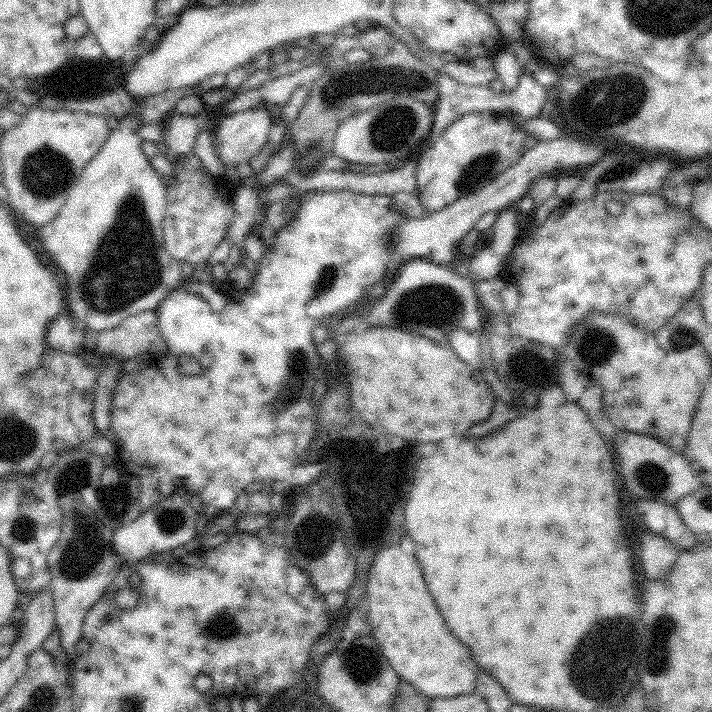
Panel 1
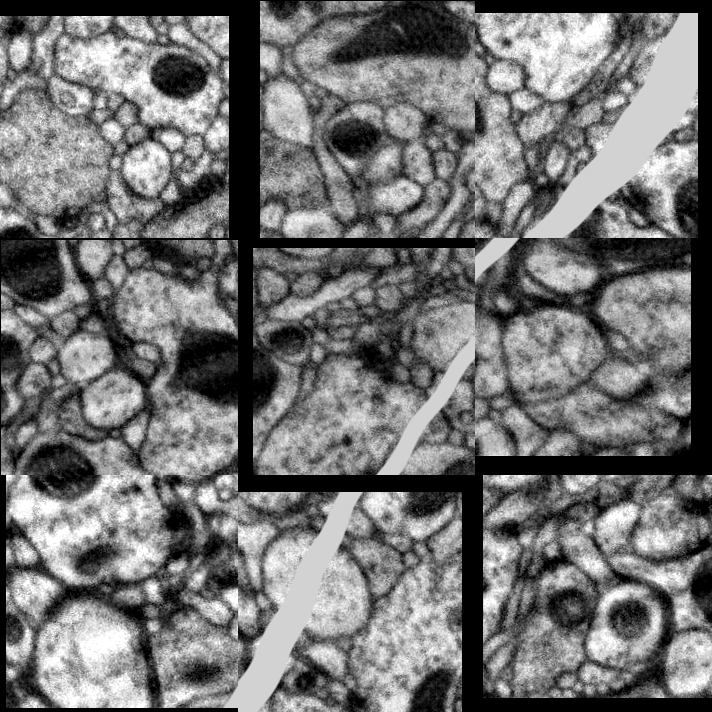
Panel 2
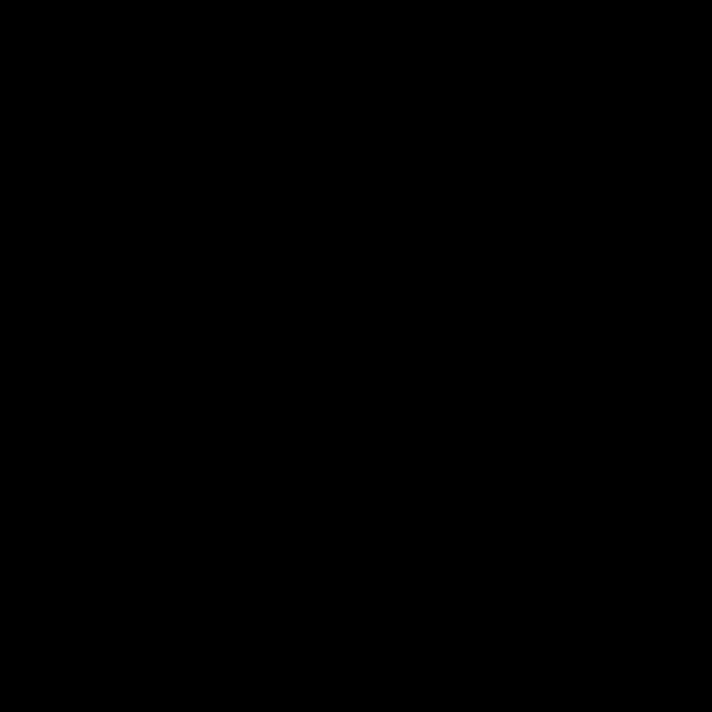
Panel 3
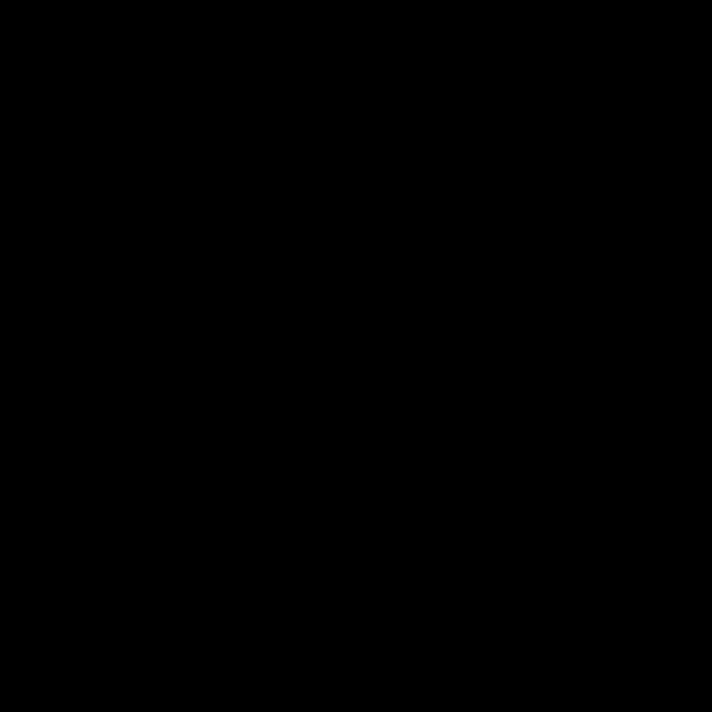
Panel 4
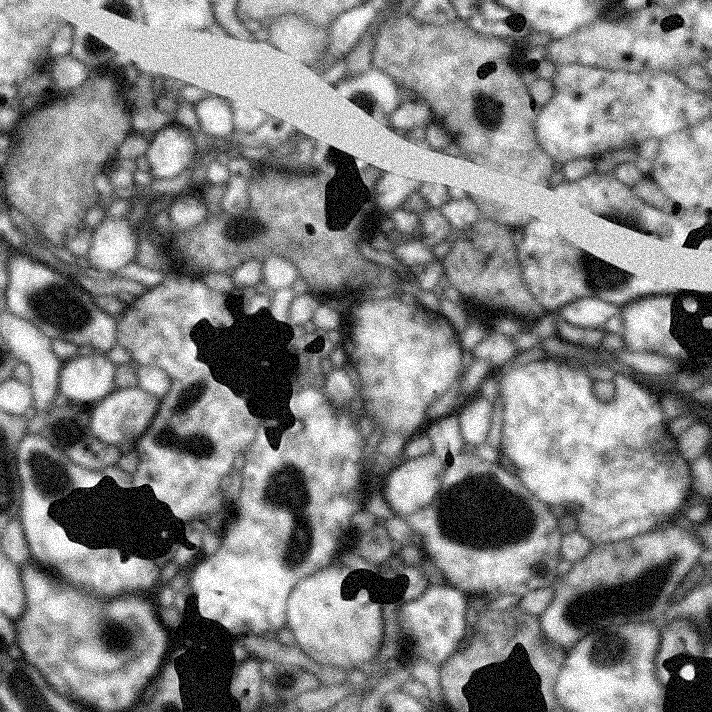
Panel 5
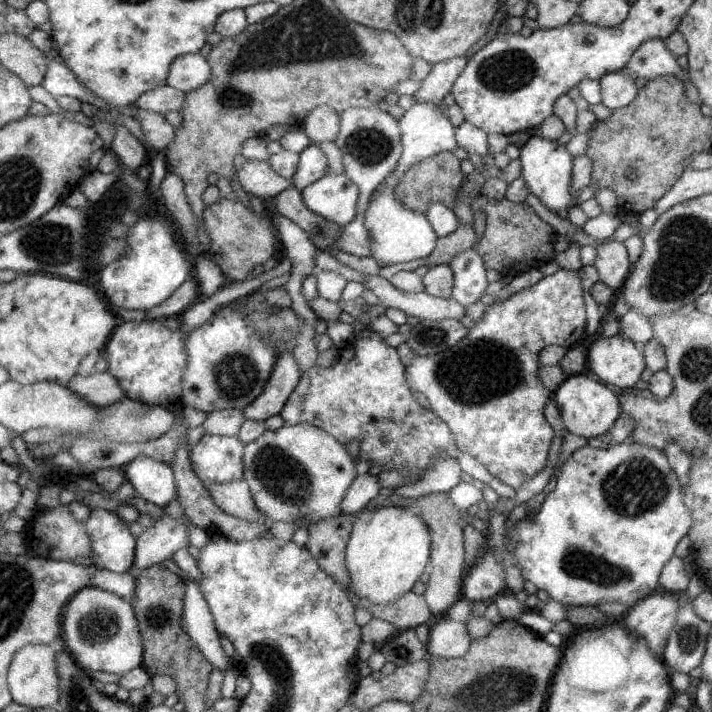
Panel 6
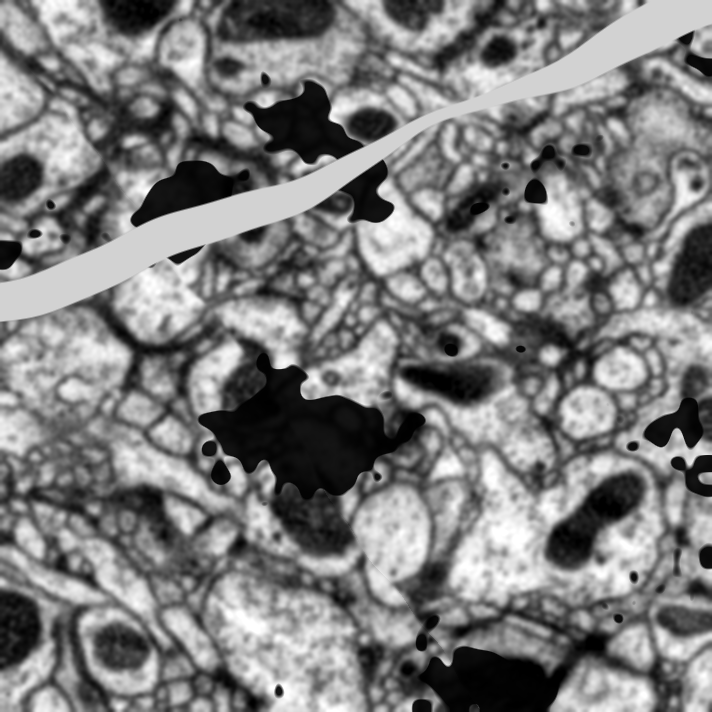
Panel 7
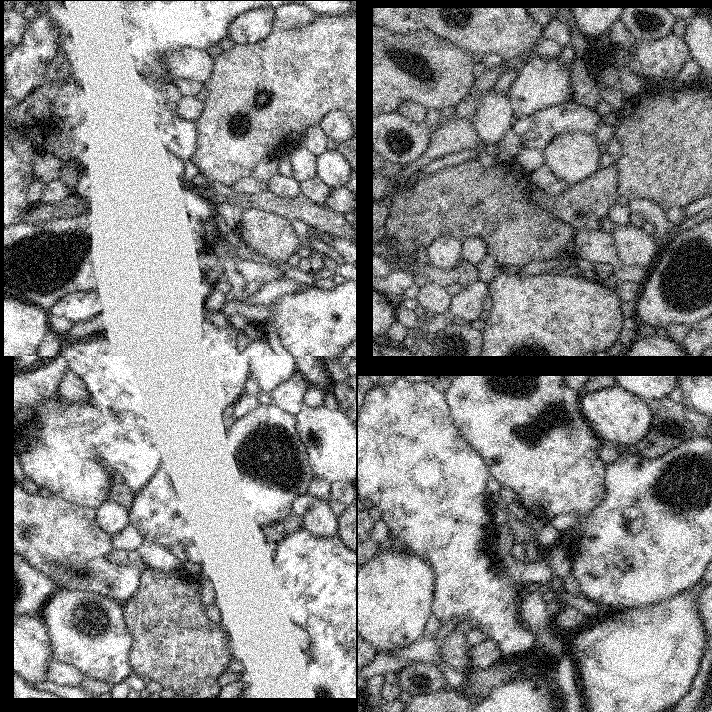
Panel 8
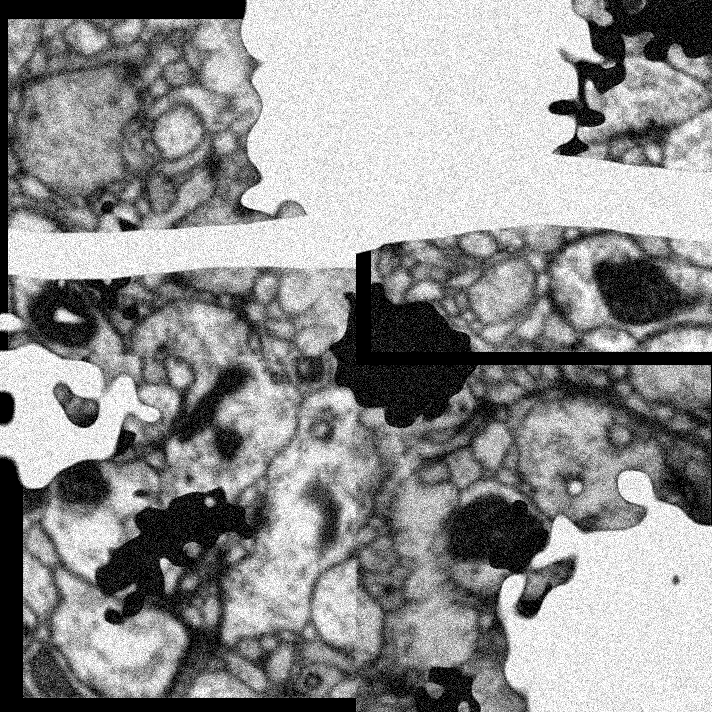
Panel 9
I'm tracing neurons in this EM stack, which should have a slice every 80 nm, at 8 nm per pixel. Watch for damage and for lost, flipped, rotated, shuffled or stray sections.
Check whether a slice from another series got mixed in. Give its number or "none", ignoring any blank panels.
1

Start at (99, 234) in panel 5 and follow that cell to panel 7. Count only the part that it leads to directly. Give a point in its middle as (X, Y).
(622, 286)

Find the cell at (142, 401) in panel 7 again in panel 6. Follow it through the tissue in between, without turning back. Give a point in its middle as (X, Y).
(104, 389)

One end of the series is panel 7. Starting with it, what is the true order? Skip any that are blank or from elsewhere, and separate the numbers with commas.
7, 6, 2, 8, 9, 5

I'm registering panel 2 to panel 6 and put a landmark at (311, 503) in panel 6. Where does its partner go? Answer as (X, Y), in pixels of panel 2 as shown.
(395, 526)

